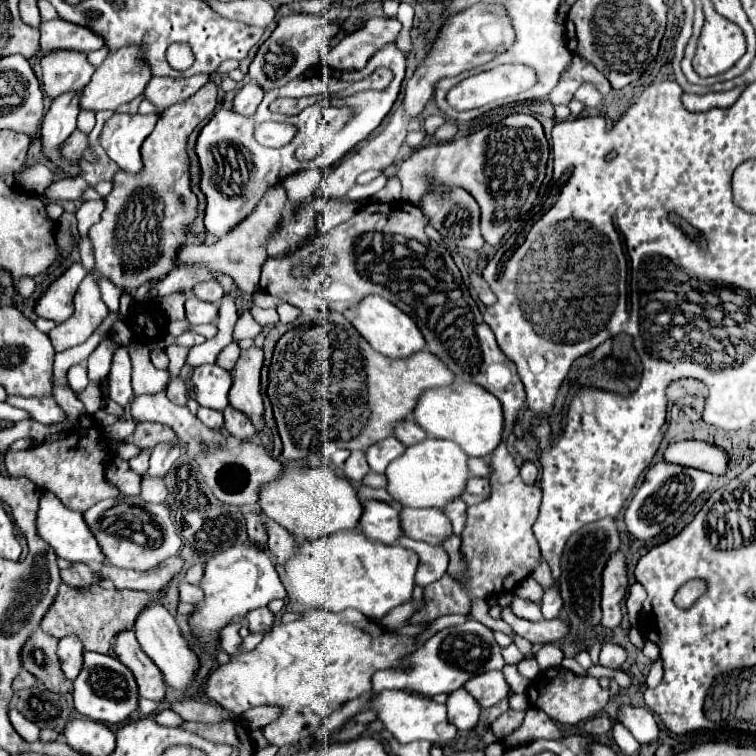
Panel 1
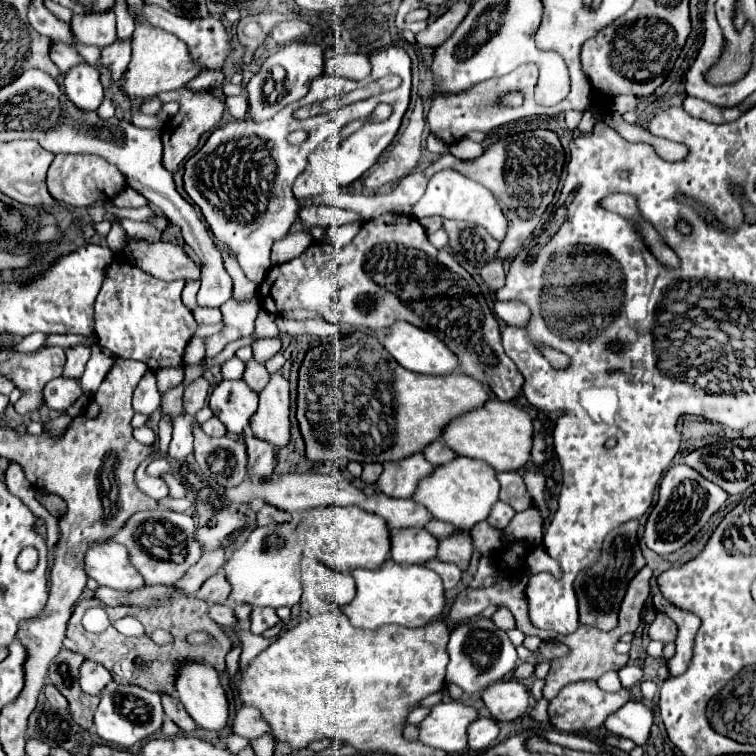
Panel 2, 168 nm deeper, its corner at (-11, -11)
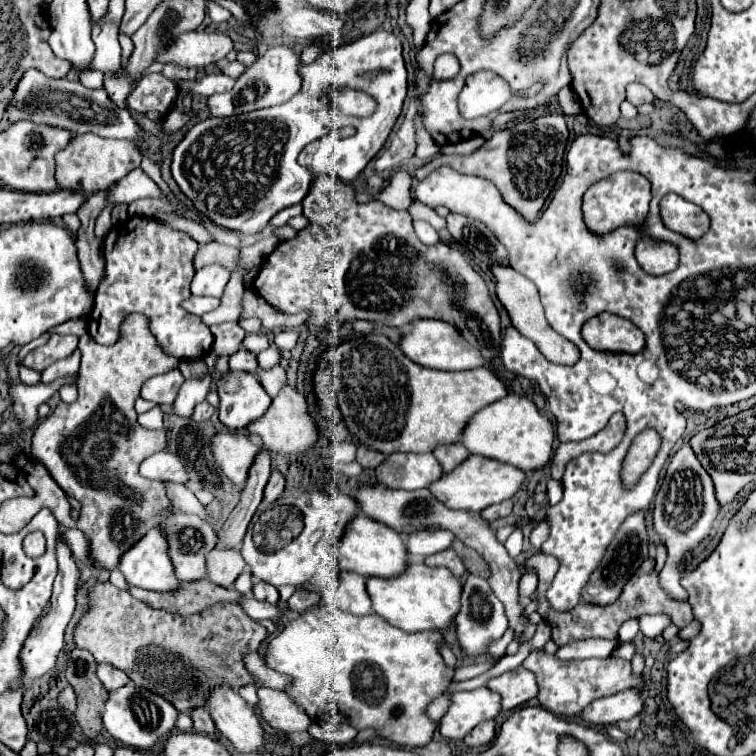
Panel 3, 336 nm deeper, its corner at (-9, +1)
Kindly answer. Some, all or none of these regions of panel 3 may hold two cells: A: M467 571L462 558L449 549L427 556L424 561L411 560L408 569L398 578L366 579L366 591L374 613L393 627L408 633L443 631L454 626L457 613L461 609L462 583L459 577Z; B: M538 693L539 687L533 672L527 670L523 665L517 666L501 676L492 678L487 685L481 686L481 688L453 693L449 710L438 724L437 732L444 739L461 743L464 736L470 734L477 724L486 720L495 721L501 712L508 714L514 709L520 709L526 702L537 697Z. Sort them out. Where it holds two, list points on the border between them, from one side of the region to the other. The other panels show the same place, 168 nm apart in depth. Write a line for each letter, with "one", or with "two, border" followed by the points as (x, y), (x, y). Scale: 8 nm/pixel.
A: two, border (423, 562), (430, 566), (447, 567), (458, 577)
B: two, border (486, 687), (492, 689), (500, 696), (500, 705), (503, 711)

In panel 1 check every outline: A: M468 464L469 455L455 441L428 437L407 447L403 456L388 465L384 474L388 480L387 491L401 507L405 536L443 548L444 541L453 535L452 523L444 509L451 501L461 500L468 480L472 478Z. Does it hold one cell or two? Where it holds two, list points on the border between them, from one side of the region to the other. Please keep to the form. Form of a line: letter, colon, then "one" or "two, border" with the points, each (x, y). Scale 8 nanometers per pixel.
A: two, border (401, 507), (432, 507), (443, 510)

